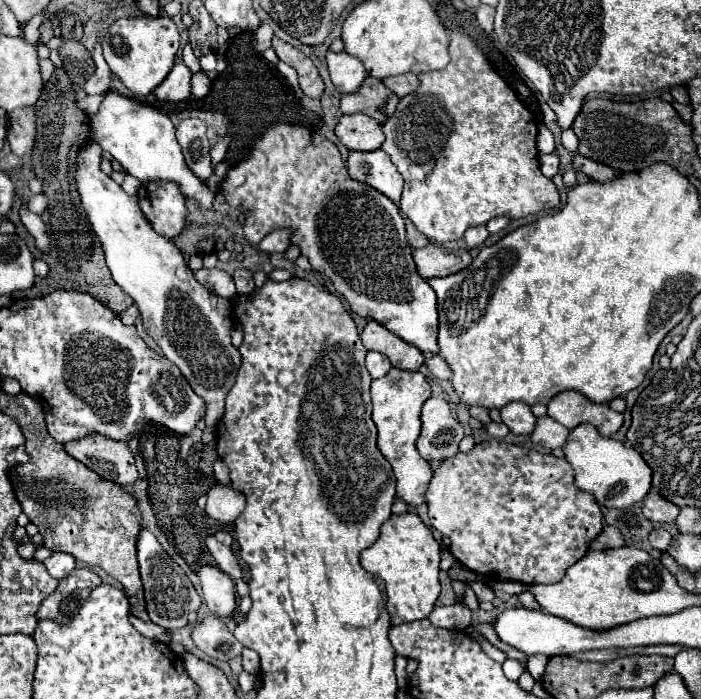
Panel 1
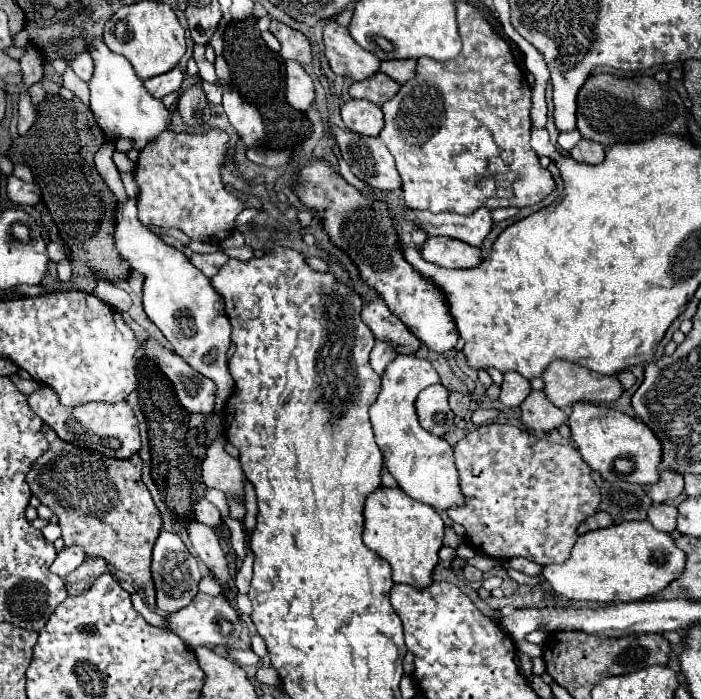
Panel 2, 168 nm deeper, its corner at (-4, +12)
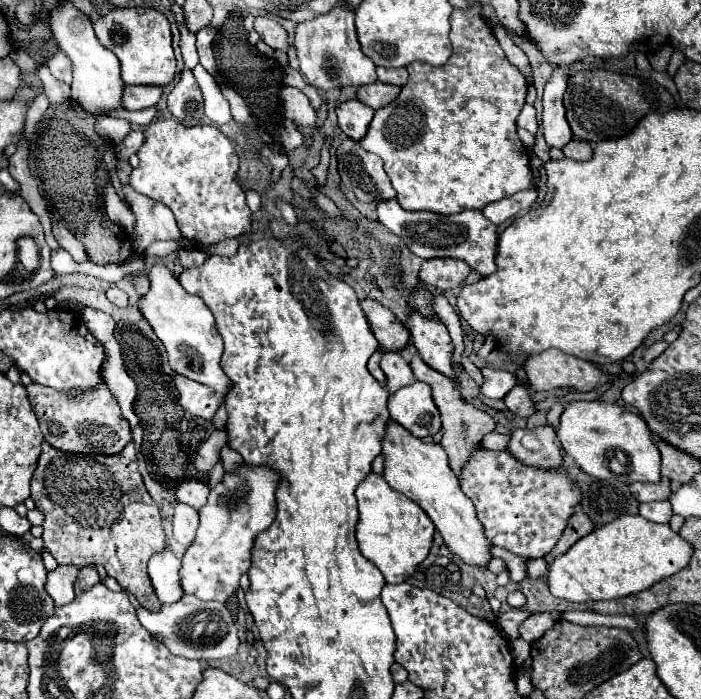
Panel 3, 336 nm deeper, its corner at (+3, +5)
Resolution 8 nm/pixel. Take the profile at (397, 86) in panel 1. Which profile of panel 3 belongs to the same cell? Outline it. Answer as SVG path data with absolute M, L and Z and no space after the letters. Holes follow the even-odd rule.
M378 67L376 73L378 73L378 81L388 83L388 85L398 85L398 87L402 87L402 85L408 81L408 71L406 71L404 67L402 67L402 69Z

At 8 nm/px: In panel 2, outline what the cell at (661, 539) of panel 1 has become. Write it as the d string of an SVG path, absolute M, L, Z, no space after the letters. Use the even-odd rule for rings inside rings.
M653 504L649 508L647 520L663 532L673 532L677 526L677 508L671 504Z

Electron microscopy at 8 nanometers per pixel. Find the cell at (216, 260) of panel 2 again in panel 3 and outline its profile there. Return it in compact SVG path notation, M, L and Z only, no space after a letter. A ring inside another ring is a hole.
M180 251L178 257L184 269L192 269L192 267L200 267L208 255L204 251Z

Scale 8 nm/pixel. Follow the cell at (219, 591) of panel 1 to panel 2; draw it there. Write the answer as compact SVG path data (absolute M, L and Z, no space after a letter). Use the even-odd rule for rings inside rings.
M195 518L193 520L187 520L185 528L187 528L187 536L189 536L189 540L191 540L197 556L225 584L231 576L229 576L225 552L223 552L221 544L219 544L219 536L215 534L215 530L213 528L207 528L205 524L199 524Z

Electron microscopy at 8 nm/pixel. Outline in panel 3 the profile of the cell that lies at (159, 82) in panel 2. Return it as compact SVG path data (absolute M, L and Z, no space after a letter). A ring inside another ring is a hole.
M132 85L124 89L124 109L140 111L156 105L160 97L162 97L160 85Z

